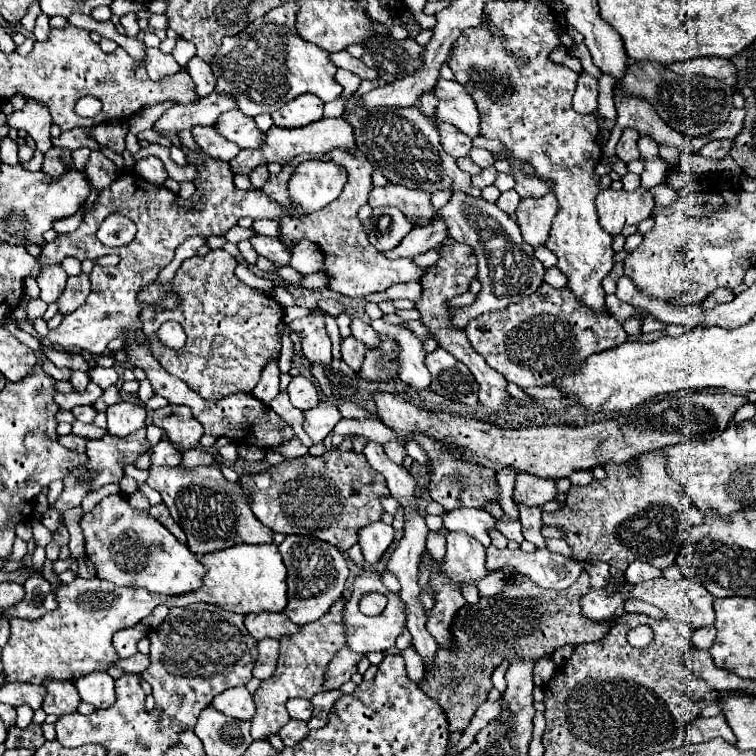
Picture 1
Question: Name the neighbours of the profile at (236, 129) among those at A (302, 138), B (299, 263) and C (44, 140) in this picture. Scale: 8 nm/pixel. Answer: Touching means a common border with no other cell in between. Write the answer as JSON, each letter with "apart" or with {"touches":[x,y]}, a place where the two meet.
{"A":{"touches":[256,147]},"B":"apart","C":"apart"}

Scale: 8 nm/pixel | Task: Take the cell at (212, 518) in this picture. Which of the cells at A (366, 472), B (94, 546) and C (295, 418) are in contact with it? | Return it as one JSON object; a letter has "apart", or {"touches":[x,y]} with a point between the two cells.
{"A":{"touches":[252,510]},"B":{"touches":[191,550]},"C":"apart"}

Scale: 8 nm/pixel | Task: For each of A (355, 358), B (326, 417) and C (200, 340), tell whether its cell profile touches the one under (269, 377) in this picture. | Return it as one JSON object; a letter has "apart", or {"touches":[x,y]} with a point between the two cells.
{"A":"apart","B":"apart","C":{"touches":[262,371]}}

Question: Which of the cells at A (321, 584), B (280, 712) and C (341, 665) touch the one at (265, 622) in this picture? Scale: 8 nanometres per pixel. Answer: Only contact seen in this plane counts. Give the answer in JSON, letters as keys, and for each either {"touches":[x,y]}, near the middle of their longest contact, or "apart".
{"A":{"touches":[290,621]},"B":{"touches":[289,634]},"C":"apart"}

